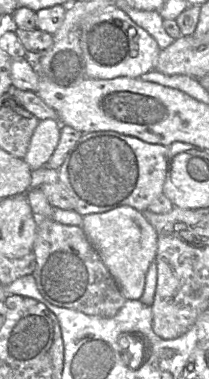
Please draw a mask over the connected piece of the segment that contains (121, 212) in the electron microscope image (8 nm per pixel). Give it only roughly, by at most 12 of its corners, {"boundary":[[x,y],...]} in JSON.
{"boundary":[[131,206],[82,229],[124,298],[139,300],[158,233]]}

